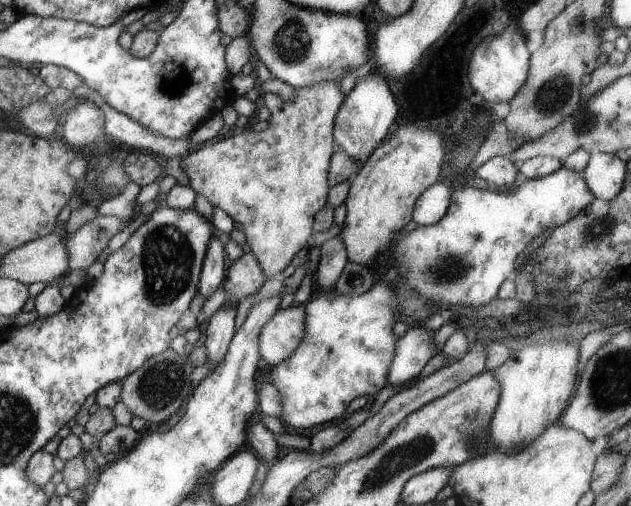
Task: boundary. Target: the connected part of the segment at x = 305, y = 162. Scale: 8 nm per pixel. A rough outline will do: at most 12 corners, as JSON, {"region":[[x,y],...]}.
{"region":[[335,81],[264,93],[269,127],[179,158],[268,279],[325,207]]}

